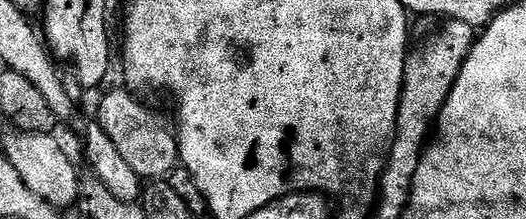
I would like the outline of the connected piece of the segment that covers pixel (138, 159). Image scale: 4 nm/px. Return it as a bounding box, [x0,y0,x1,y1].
[97,90,180,177]

